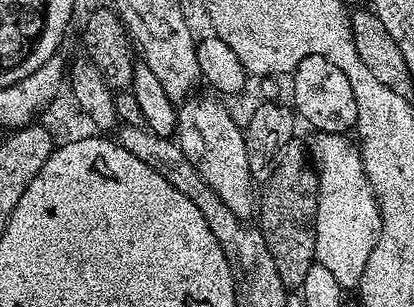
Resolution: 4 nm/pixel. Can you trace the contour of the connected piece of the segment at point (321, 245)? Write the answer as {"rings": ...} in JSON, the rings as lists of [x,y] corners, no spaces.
{"rings":[[[314,132],[309,141],[309,153],[313,167],[318,175],[318,207],[315,220],[315,258],[318,264],[328,268],[339,285],[344,289],[353,289],[358,286],[361,275],[373,247],[380,237],[380,211],[378,198],[372,191],[365,175],[363,156],[358,144],[346,134],[333,132]]]}

